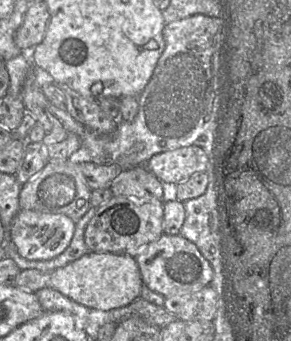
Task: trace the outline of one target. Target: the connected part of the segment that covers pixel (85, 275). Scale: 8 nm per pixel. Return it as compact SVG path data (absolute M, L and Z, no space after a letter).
M89 252L81 258L51 272L36 269L21 270L16 279L16 287L37 292L42 288L52 288L84 306L111 310L127 306L140 297L142 279L134 257L128 254Z

